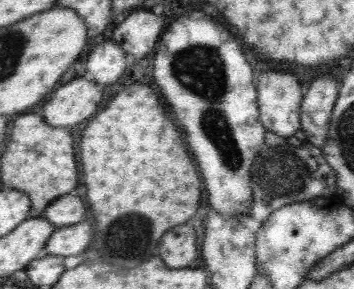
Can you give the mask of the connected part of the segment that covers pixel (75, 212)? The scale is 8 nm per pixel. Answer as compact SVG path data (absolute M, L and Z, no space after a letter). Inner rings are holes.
M61 195L59 199L52 201L42 215L56 229L79 223L85 217L83 201L75 195Z

